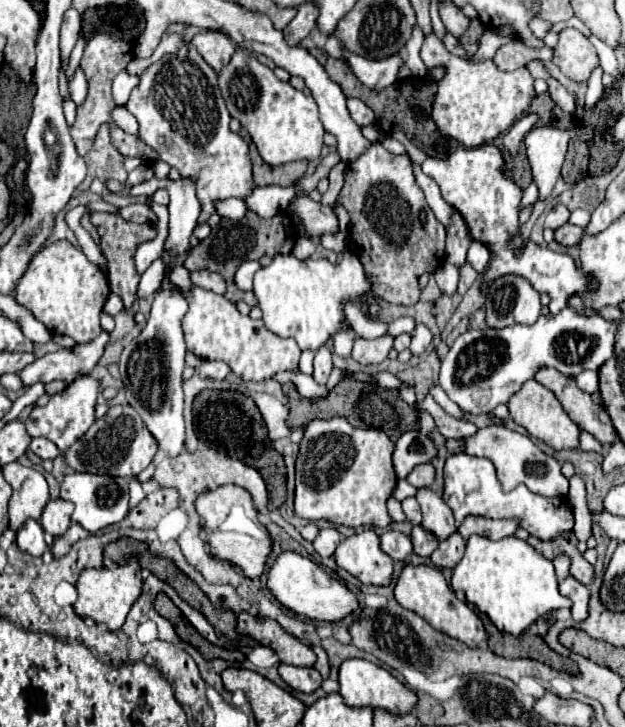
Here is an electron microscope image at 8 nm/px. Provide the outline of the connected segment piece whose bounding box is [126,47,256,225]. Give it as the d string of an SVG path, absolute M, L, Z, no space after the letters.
M182 47L178 53L164 55L158 63L150 65L142 73L140 85L132 91L126 103L126 109L138 121L140 139L146 145L150 145L162 161L166 161L172 167L178 167L180 175L196 175L198 201L202 205L198 225L204 225L208 217L216 213L216 201L222 201L228 197L246 199L256 189L256 183L252 179L252 161L248 157L248 145L242 141L240 135L228 129L230 113L222 101L216 71L198 55L194 47Z

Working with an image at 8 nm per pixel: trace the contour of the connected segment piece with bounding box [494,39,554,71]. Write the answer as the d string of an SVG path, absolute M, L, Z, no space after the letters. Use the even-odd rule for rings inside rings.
M512 39L508 45L502 45L496 55L494 55L494 63L500 69L506 71L514 71L518 67L524 67L528 61L532 59L542 59L542 61L552 61L554 57L554 49L552 47L544 47L544 49L532 49L526 47L522 41Z

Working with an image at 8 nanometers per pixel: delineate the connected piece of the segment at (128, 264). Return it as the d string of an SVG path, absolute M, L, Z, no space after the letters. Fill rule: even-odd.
M92 213L92 223L96 225L100 233L100 249L104 251L104 257L108 261L108 279L110 279L110 289L118 297L122 297L124 307L132 307L132 303L138 299L136 289L140 283L140 275L134 267L134 253L140 243L146 243L156 237L156 229L150 223L132 223L122 219L120 215L110 215L110 213Z

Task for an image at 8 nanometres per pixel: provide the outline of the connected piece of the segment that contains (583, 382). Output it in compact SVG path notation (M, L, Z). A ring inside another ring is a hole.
M582 371L580 375L574 377L576 385L586 391L586 393L594 393L598 391L598 373L596 371Z

